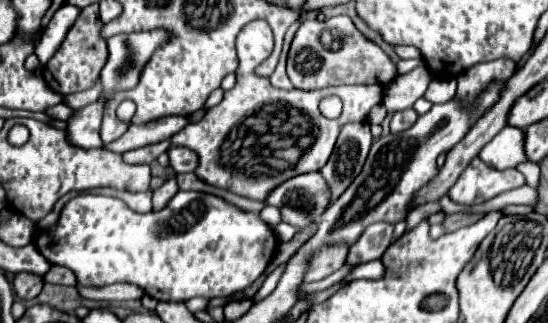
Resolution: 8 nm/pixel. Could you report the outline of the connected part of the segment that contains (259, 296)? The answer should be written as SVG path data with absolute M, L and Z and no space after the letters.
M280 266L278 270L274 270L266 280L264 280L264 284L260 286L260 290L254 294L254 302L260 302L260 300L264 300L274 288L276 288L276 284L278 284L278 280L280 280L280 276L282 276L282 272L284 272L284 266Z

